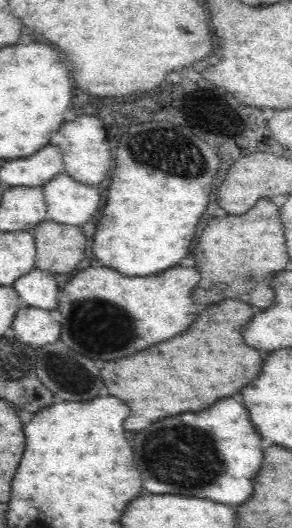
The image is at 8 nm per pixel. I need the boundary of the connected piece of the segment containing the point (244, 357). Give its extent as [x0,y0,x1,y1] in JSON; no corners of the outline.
[101,300,263,432]

